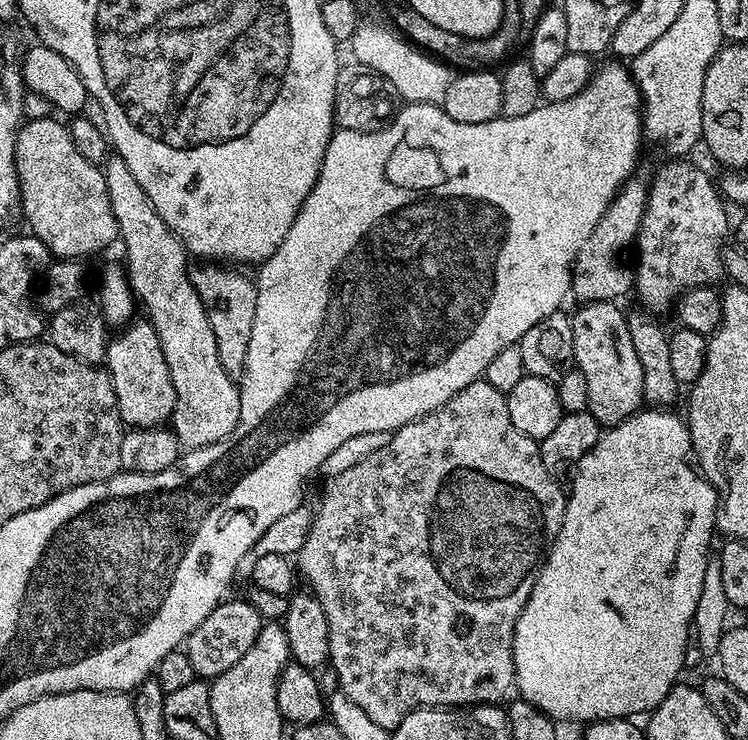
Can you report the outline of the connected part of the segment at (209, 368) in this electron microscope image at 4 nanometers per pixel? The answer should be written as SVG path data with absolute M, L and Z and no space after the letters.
M109 155L102 165L106 194L110 194L110 210L114 210L114 218L118 222L119 239L124 240L124 252L128 255L126 275L132 287L135 299L144 303L146 319L154 326L160 339L162 354L166 354L166 366L170 366L170 378L176 391L176 405L172 411L170 427L180 439L185 449L191 450L210 446L219 440L225 440L238 426L240 413L240 390L237 381L222 370L222 362L218 362L218 342L214 342L214 330L210 330L210 318L206 318L206 310L202 306L202 298L188 277L190 271L190 253L184 243L172 233L170 226L162 222L160 215L154 210L150 198L146 198L146 190L138 183L138 178L130 174L130 166L118 155Z

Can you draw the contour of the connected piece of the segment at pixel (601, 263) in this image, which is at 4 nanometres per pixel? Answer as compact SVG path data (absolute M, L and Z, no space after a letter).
M630 178L620 187L616 197L610 202L606 214L598 218L598 226L594 226L590 238L582 242L582 250L578 250L576 260L572 264L571 295L577 296L580 302L613 302L619 301L633 291L634 272L631 267L624 265L624 251L631 249L636 243L636 235L642 222L642 214L648 197L648 184L645 181Z

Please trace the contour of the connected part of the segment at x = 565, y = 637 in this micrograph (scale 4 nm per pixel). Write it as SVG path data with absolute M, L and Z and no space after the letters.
M655 406L645 407L643 410L636 412L629 420L623 420L621 424L616 424L613 428L601 431L598 442L591 450L589 450L581 460L576 461L572 476L572 489L569 487L566 492L564 501L564 521L560 527L560 533L554 537L547 553L546 559L540 565L540 571L536 574L534 582L534 590L530 594L530 598L526 602L526 606L522 610L522 614L516 619L516 629L514 630L514 638L512 639L512 653L514 654L514 670L516 676L514 679L514 688L518 693L519 699L525 700L533 704L539 712L544 712L551 716L557 722L563 720L580 720L579 722L591 722L594 720L609 720L610 718L639 717L639 712L643 714L651 713L653 708L657 708L666 698L666 694L670 694L670 690L677 687L679 676L684 672L684 655L686 654L686 642L690 638L693 631L693 620L695 618L695 607L698 606L699 595L702 594L703 578L705 577L706 568L710 563L708 557L708 547L712 544L712 536L714 537L714 529L716 526L716 489L713 488L710 481L705 480L703 475L690 463L689 456L692 452L692 435L688 432L688 425L683 419L680 420L672 413L672 410L661 410Z

